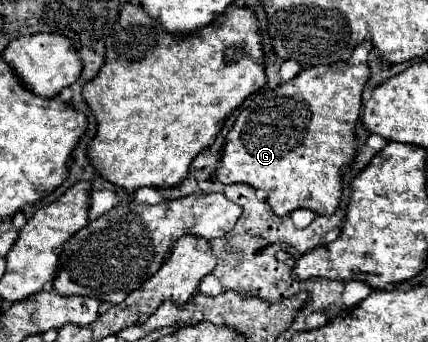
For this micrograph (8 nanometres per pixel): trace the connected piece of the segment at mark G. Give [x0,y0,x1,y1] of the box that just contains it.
[216,42,372,216]

